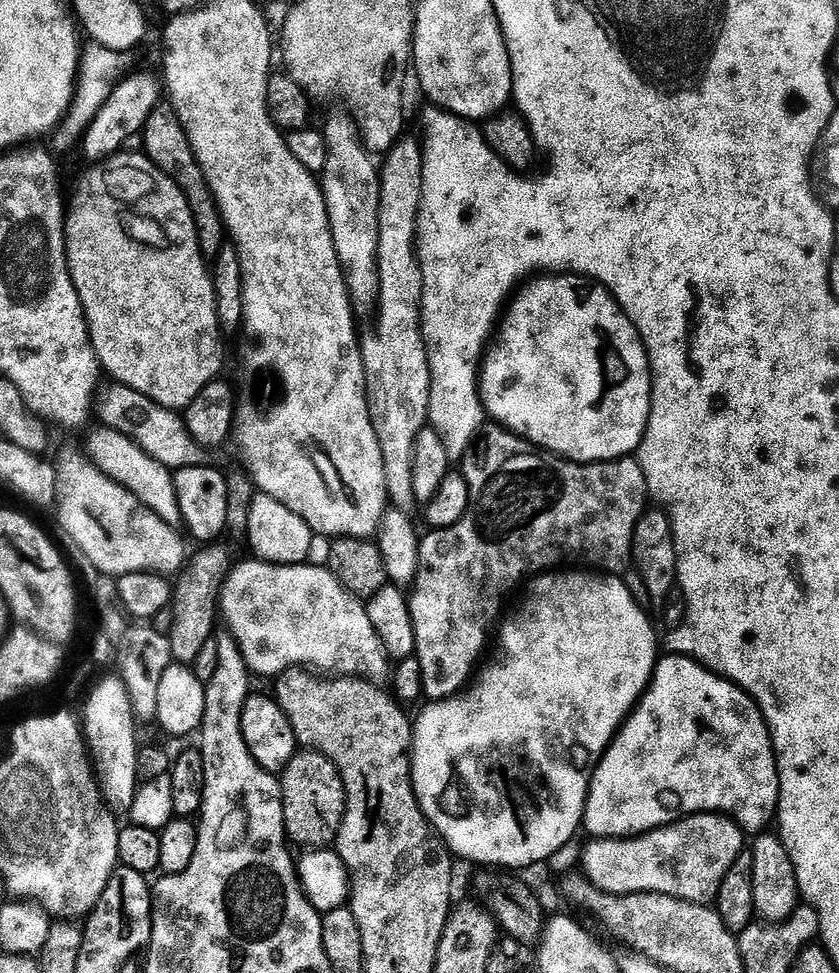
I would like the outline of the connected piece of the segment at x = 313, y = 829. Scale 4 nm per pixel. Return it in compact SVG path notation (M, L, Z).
M300 750L284 767L279 781L287 839L301 850L331 849L344 819L344 784L335 766L320 752Z

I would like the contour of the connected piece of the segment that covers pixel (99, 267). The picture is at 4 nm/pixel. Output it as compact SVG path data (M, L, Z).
M122 150L117 152L115 156L101 159L93 168L88 168L84 172L84 177L80 180L80 185L76 188L76 197L70 200L70 207L66 212L64 222L64 245L68 251L68 269L70 270L70 278L74 282L74 286L78 290L78 298L84 307L84 316L88 319L88 333L92 339L92 345L96 351L96 357L100 359L101 369L105 373L108 372L111 378L117 384L125 384L134 390L138 390L138 394L142 394L146 398L150 398L156 404L160 404L164 408L173 410L186 410L192 405L192 400L198 396L204 387L214 379L221 375L220 372L224 368L224 352L220 349L220 320L221 317L216 311L216 289L214 287L213 277L208 276L208 268L206 257L200 250L200 239L196 237L196 222L192 215L192 207L188 205L188 198L184 191L178 187L166 173L156 168L146 176L146 182L134 192L134 196L150 196L150 204L154 210L154 214L166 222L168 230L172 232L172 236L176 236L174 242L178 242L178 246L156 246L150 242L144 242L140 238L136 238L128 224L124 222L124 202L122 202Z

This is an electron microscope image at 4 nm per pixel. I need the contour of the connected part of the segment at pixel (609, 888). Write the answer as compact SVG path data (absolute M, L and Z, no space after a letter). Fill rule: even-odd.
M688 814L675 822L631 838L596 838L584 852L582 872L600 891L616 896L633 892L657 892L686 902L705 904L715 901L720 883L730 866L745 851L745 833L735 820L723 814Z

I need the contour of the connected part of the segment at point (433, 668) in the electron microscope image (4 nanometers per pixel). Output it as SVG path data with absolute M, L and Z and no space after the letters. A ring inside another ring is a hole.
M495 422L481 424L480 429L476 432L476 437L468 444L468 449L464 451L462 461L462 475L468 487L468 509L466 514L454 526L429 531L427 533L429 536L425 535L421 539L416 579L410 585L412 596L410 594L407 597L408 612L412 615L414 638L416 639L414 657L421 664L423 695L432 702L453 695L469 679L474 670L472 663L484 652L484 643L488 640L488 627L491 626L492 619L500 612L500 599L520 579L523 581L533 574L543 574L549 570L564 570L569 566L575 566L580 570L595 570L600 574L624 574L627 568L629 571L632 564L634 530L646 511L644 503L649 503L650 500L646 478L642 474L639 459L625 458L623 460L606 460L599 464L580 464L576 460L565 460L563 456L557 456L554 452L546 452L543 448L537 448L535 444L524 439L524 437L509 432L503 424Z

